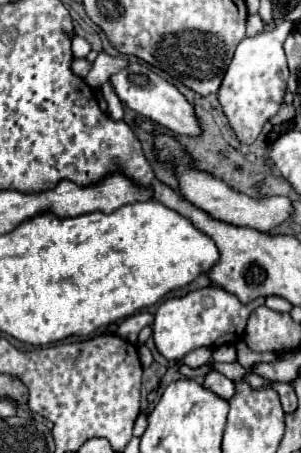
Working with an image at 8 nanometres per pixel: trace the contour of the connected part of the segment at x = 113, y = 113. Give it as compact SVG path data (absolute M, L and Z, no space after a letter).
M103 84L103 96L107 100L107 114L111 120L121 120L123 118L123 104L121 100L111 92L111 84Z

